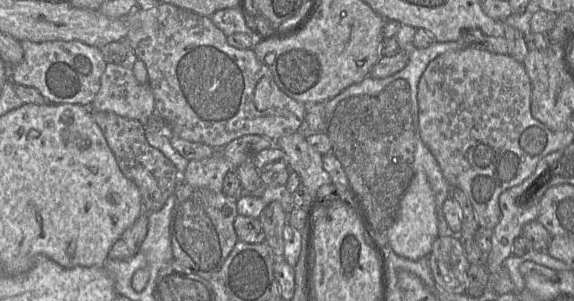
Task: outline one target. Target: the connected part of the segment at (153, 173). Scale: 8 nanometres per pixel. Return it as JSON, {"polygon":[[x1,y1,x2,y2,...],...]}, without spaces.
{"polygon":[[91,109,91,114,102,130,120,170,139,188,141,213,150,215,162,209,167,199,174,195,181,179,180,172,169,159,148,143,145,136,145,126,141,122,112,112,99,112]]}

